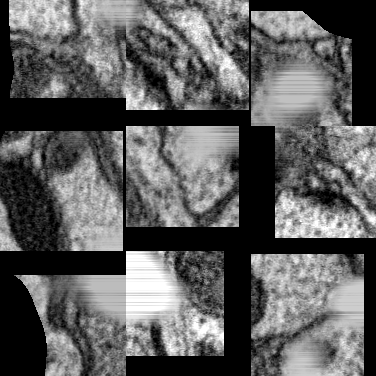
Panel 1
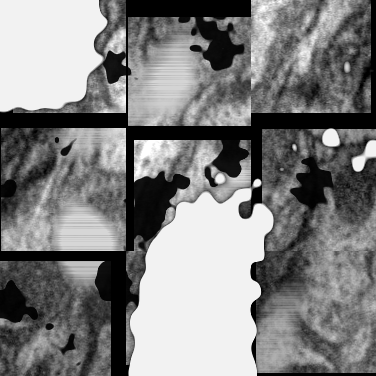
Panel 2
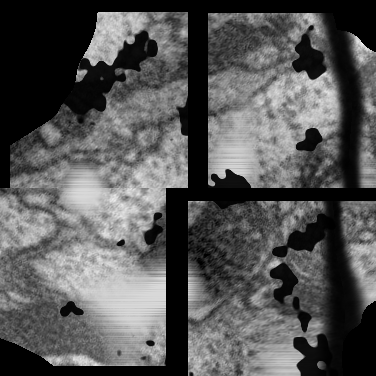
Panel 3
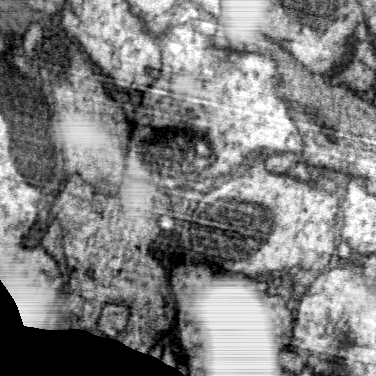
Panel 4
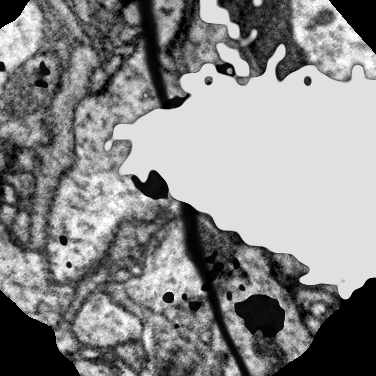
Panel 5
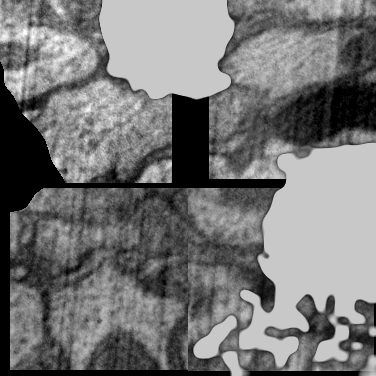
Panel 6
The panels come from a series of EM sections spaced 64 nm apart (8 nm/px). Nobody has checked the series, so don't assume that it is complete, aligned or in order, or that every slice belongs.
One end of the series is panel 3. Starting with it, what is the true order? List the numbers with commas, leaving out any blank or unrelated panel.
3, 5, 4, 6, 2, 1

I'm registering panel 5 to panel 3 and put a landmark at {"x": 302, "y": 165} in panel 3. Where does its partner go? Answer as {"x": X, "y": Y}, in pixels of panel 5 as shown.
{"x": 143, "y": 214}

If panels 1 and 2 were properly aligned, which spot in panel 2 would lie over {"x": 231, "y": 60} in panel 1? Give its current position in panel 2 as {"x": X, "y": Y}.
{"x": 299, "y": 47}

